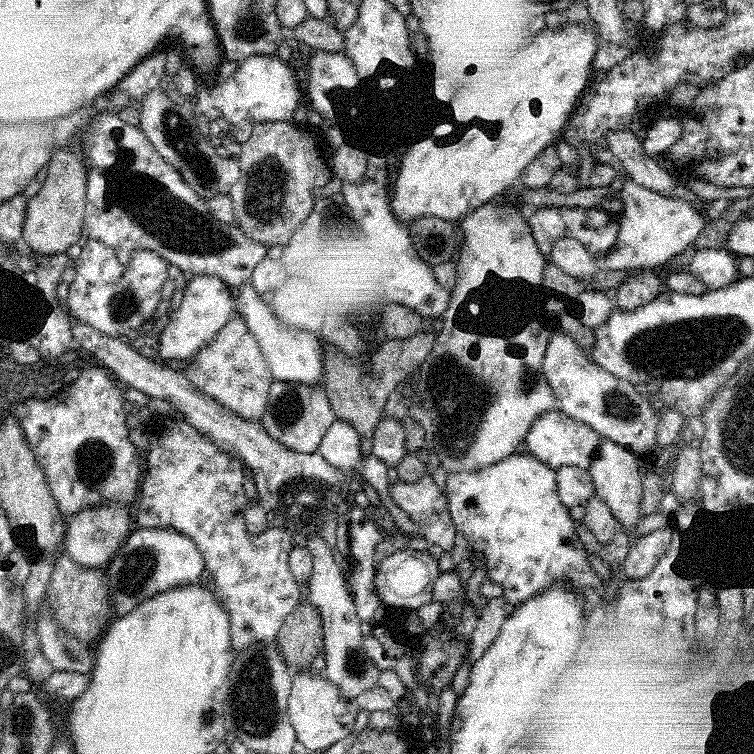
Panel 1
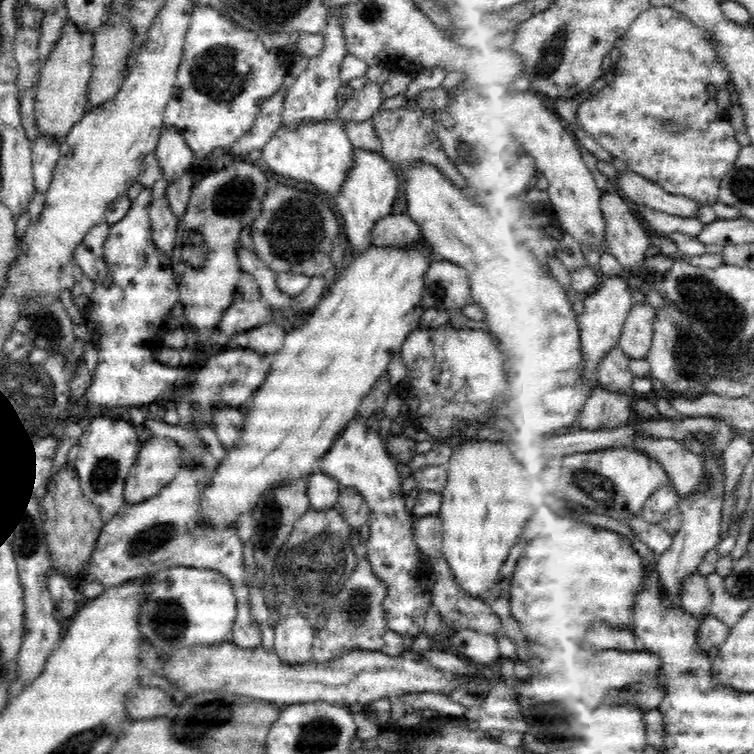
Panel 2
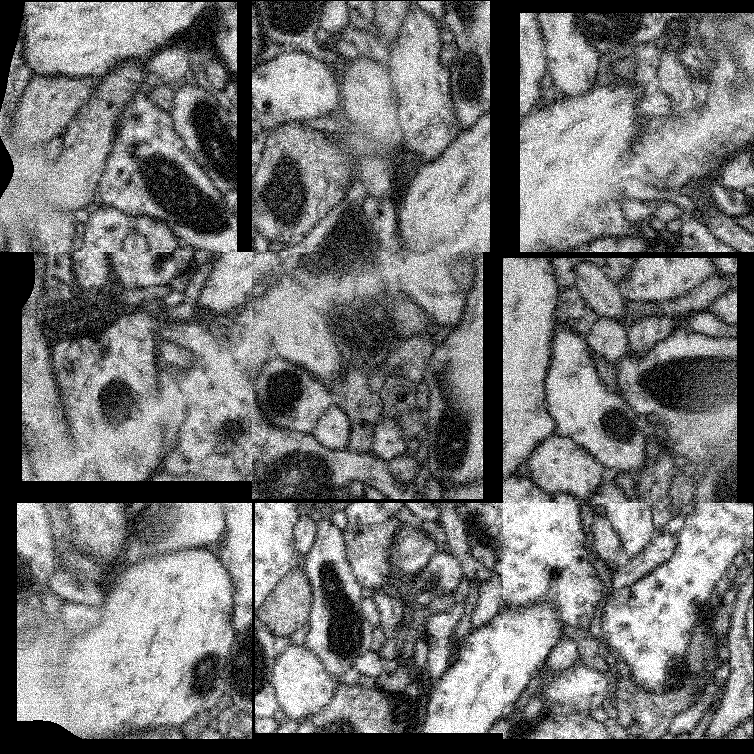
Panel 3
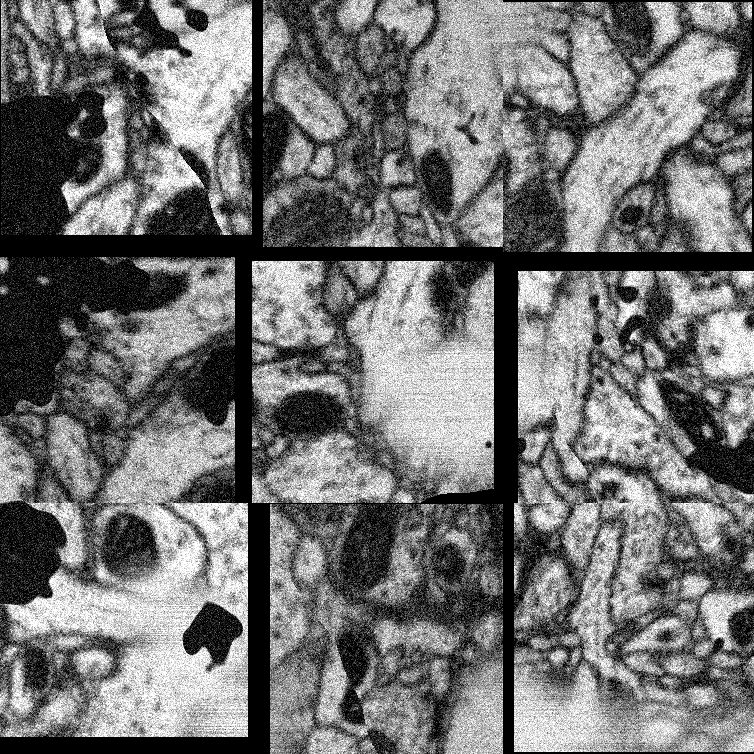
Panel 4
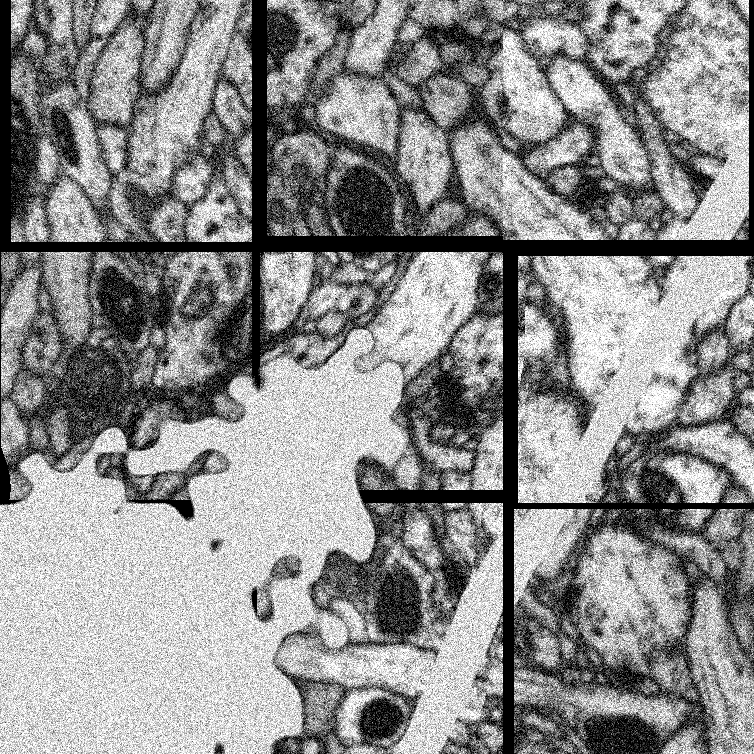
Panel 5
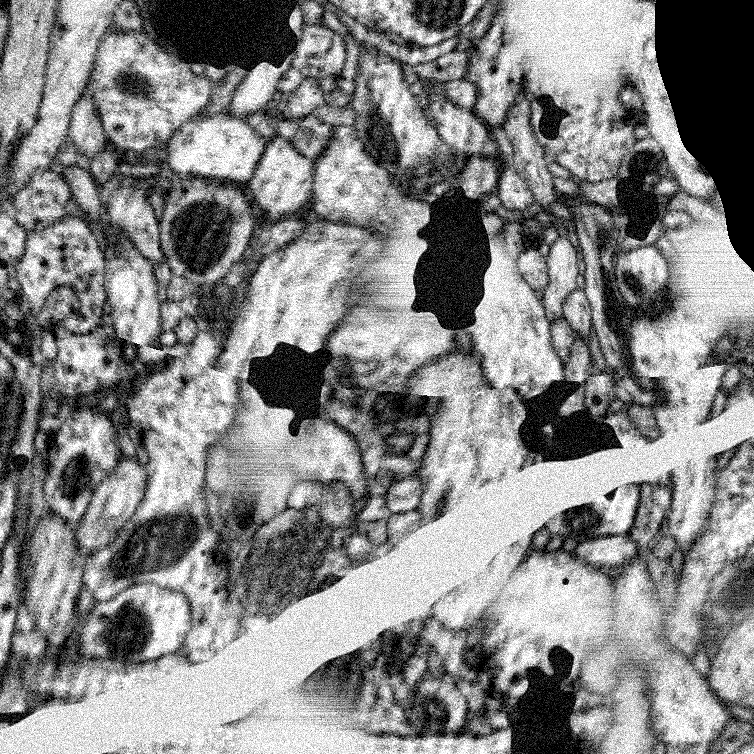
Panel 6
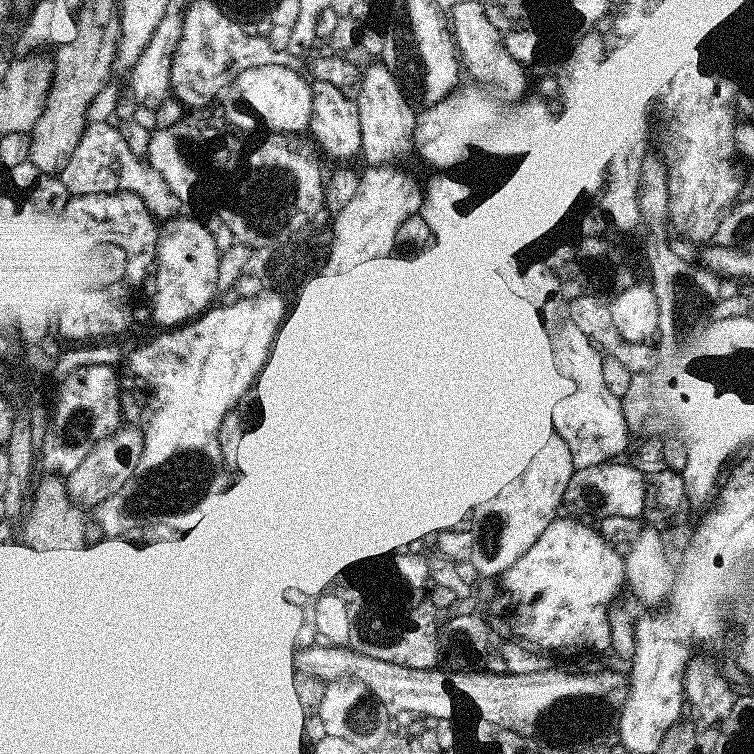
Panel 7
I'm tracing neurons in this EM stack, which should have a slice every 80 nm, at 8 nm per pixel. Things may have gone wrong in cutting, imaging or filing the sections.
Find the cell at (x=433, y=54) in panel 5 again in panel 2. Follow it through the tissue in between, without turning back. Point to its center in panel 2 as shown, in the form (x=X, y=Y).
(x=362, y=107)

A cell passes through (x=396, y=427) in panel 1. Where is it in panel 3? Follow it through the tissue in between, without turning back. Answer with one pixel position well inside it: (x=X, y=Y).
(x=388, y=442)

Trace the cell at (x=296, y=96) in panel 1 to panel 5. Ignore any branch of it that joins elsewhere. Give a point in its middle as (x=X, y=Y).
(x=360, y=111)

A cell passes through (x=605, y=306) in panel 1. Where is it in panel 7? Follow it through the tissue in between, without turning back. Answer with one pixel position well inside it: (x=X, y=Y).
(x=617, y=378)

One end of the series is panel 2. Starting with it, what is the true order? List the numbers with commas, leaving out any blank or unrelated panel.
2, 5, 6, 7, 4, 3, 1

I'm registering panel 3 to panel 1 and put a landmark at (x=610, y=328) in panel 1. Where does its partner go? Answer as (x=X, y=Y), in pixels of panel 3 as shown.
(x=621, y=354)

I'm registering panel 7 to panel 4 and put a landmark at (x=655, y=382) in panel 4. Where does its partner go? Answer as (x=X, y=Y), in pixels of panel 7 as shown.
(x=162, y=123)

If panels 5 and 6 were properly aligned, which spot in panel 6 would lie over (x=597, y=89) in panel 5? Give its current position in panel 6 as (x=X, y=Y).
(x=480, y=135)

